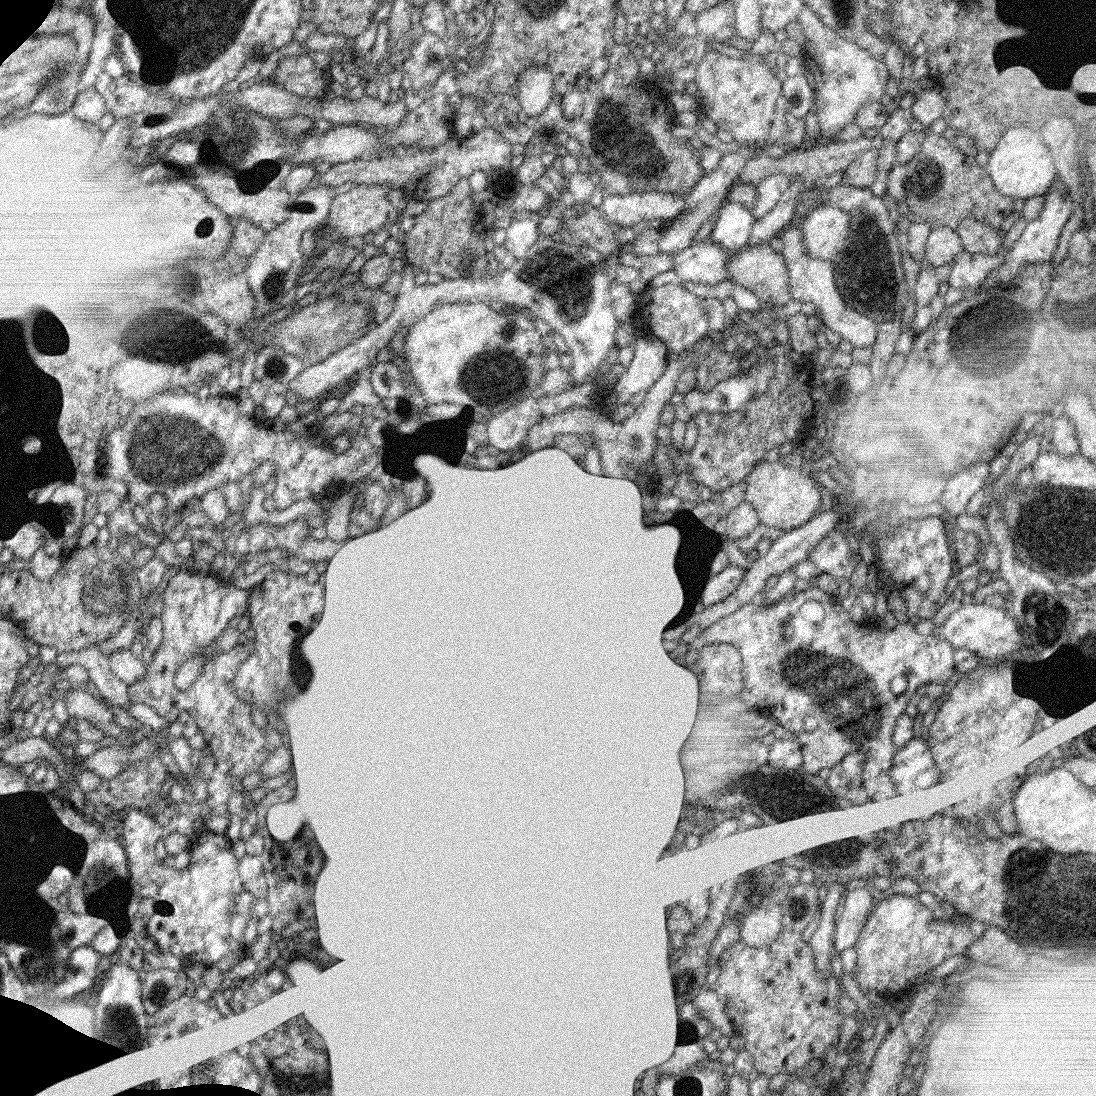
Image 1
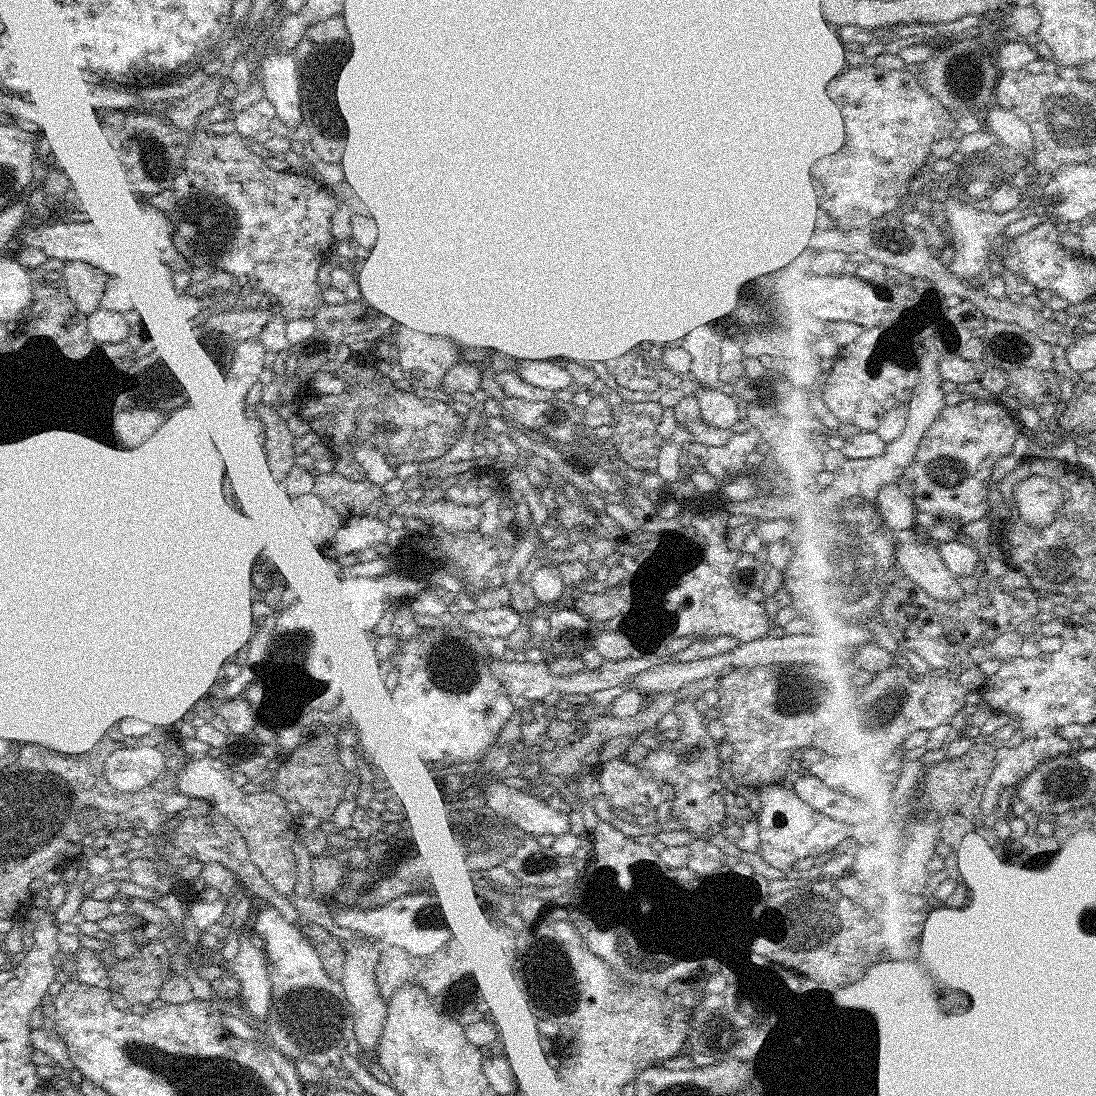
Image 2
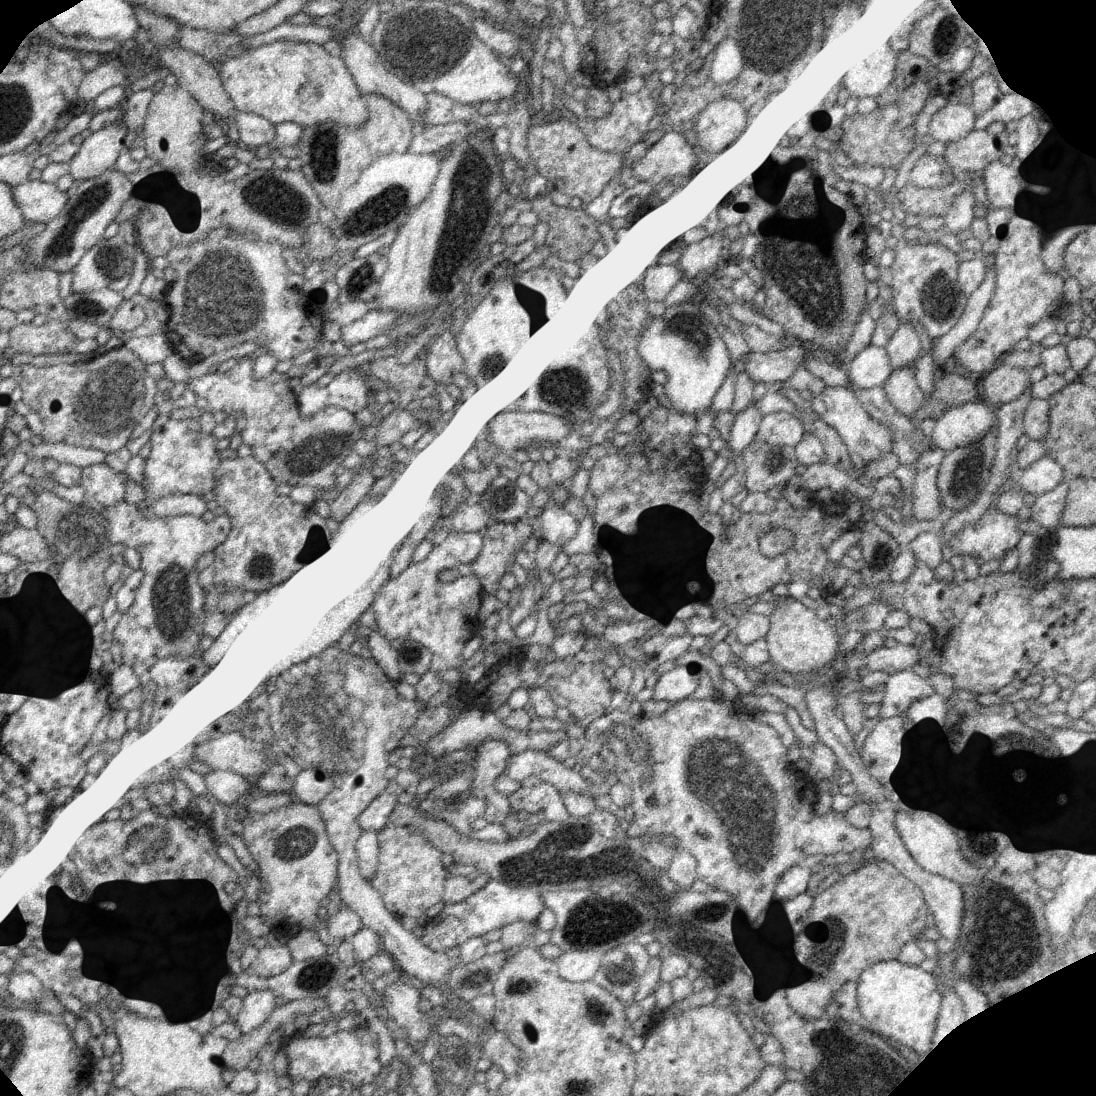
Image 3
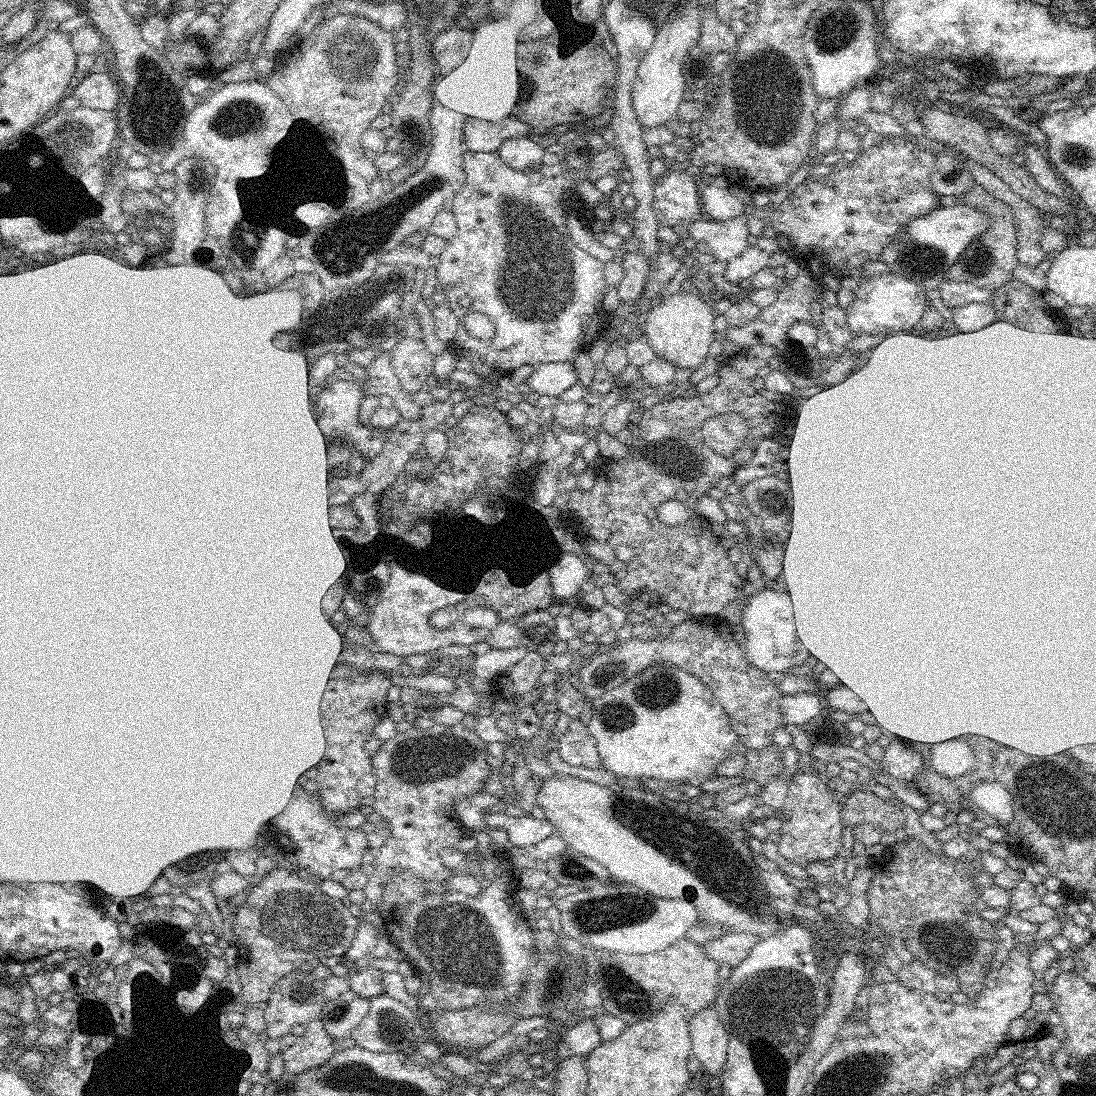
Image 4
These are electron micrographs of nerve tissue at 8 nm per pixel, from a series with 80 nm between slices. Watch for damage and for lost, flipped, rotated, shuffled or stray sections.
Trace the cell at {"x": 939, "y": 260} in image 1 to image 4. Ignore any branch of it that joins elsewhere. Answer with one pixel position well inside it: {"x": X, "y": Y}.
{"x": 972, "y": 319}

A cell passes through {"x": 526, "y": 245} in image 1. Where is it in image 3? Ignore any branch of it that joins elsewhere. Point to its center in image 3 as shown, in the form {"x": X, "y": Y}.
{"x": 657, "y": 279}

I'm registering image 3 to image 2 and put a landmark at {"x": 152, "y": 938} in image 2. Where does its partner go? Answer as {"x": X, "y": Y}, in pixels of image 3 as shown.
{"x": 603, "y": 4}

